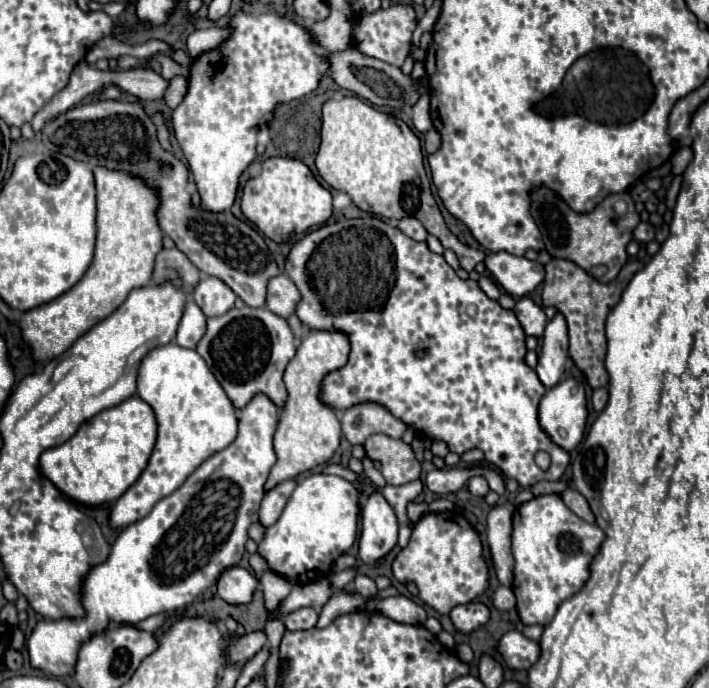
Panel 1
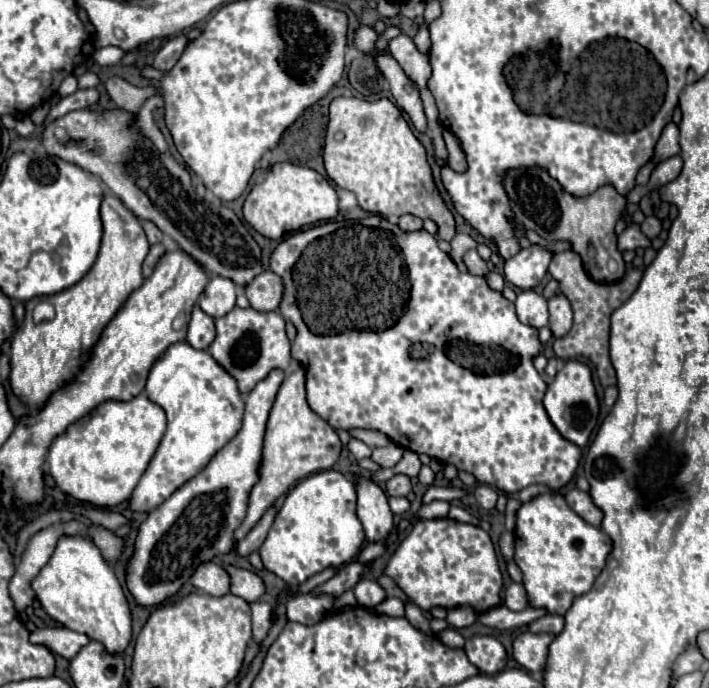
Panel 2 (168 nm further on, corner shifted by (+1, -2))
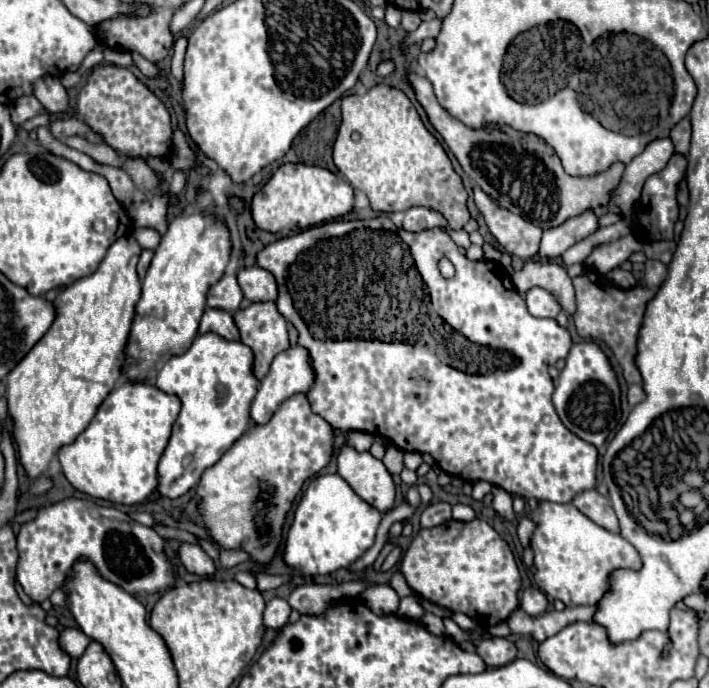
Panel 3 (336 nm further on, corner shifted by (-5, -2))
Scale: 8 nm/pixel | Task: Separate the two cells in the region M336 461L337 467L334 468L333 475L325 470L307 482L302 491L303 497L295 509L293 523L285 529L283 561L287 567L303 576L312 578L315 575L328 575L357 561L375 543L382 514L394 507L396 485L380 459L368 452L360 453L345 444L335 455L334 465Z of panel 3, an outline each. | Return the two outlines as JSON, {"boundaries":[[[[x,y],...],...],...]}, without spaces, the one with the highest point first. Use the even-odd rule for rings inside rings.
{"boundaries":[[[[345,444],[334,457],[335,471],[365,503],[386,514],[394,506],[396,485],[380,459]]],[[[323,471],[307,482],[295,509],[291,527],[285,529],[283,561],[303,576],[328,575],[349,567],[375,543],[382,513],[360,499],[349,483],[333,471]]]]}

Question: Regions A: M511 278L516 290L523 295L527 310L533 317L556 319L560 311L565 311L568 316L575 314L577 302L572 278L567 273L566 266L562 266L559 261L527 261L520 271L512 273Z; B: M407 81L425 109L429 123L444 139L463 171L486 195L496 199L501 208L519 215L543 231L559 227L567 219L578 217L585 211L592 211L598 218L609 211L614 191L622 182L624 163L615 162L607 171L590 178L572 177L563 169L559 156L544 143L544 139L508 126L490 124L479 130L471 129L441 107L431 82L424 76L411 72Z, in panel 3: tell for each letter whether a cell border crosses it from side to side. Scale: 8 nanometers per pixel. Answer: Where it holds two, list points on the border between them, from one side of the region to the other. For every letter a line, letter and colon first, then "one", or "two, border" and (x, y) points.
A: two, border (524, 295), (532, 286), (540, 286), (556, 300), (562, 310)
B: one

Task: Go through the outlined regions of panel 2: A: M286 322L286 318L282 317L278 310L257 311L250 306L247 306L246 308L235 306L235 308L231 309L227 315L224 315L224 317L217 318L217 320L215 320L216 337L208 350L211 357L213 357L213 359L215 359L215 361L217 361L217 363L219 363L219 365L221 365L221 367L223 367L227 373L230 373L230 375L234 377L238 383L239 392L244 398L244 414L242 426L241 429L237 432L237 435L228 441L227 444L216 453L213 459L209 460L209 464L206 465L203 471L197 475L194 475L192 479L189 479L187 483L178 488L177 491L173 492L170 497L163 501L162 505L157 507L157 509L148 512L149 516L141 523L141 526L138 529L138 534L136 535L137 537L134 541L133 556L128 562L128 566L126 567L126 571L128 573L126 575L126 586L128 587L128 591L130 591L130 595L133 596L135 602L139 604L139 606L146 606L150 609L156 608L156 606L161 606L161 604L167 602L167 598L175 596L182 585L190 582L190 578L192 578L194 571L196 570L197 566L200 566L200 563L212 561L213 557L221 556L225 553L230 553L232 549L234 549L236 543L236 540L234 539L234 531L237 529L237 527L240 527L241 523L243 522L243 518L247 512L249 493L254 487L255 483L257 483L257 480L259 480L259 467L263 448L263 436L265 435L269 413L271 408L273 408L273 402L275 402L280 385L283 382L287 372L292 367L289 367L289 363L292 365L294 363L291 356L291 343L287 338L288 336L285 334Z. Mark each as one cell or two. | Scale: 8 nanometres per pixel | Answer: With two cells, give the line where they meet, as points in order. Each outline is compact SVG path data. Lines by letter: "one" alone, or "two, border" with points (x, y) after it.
A: two, border (287, 371), (283, 368), (273, 368), (243, 397)

